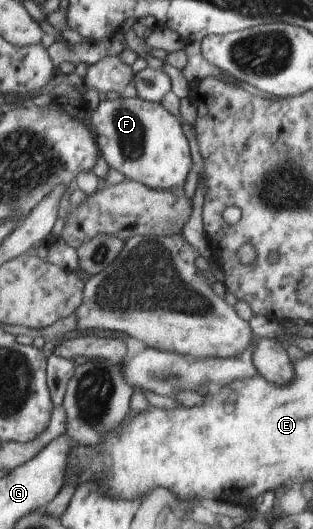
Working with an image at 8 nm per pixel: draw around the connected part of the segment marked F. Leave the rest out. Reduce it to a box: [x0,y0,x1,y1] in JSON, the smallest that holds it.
[91,95,192,190]

